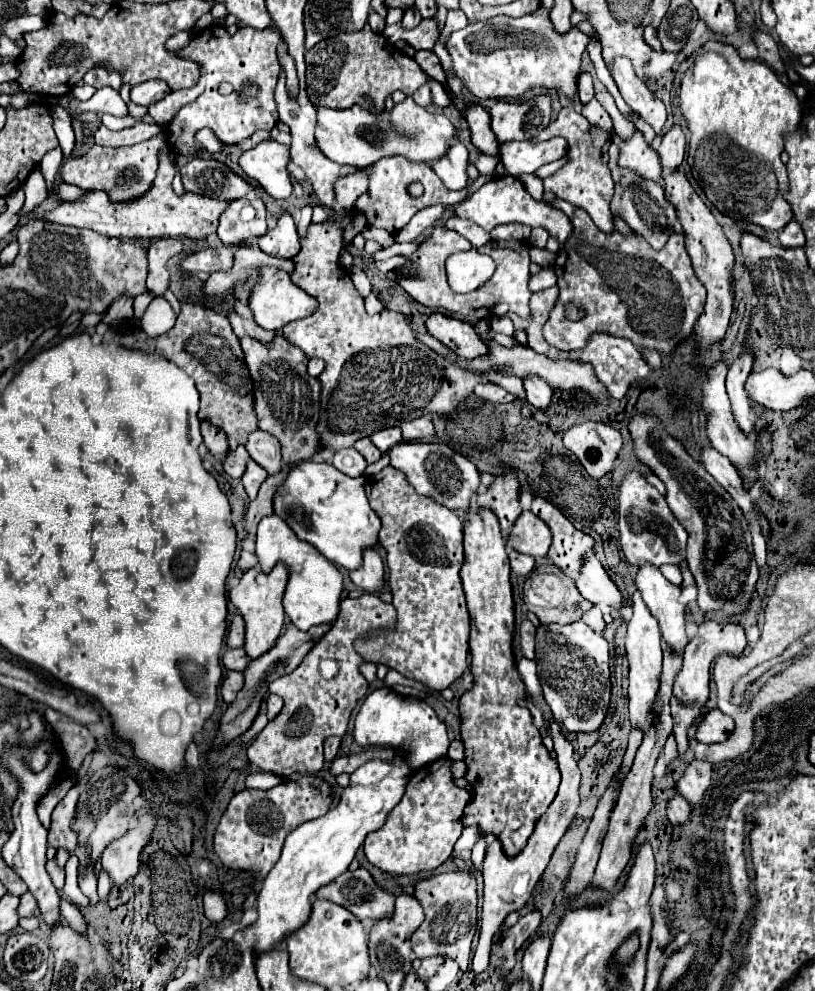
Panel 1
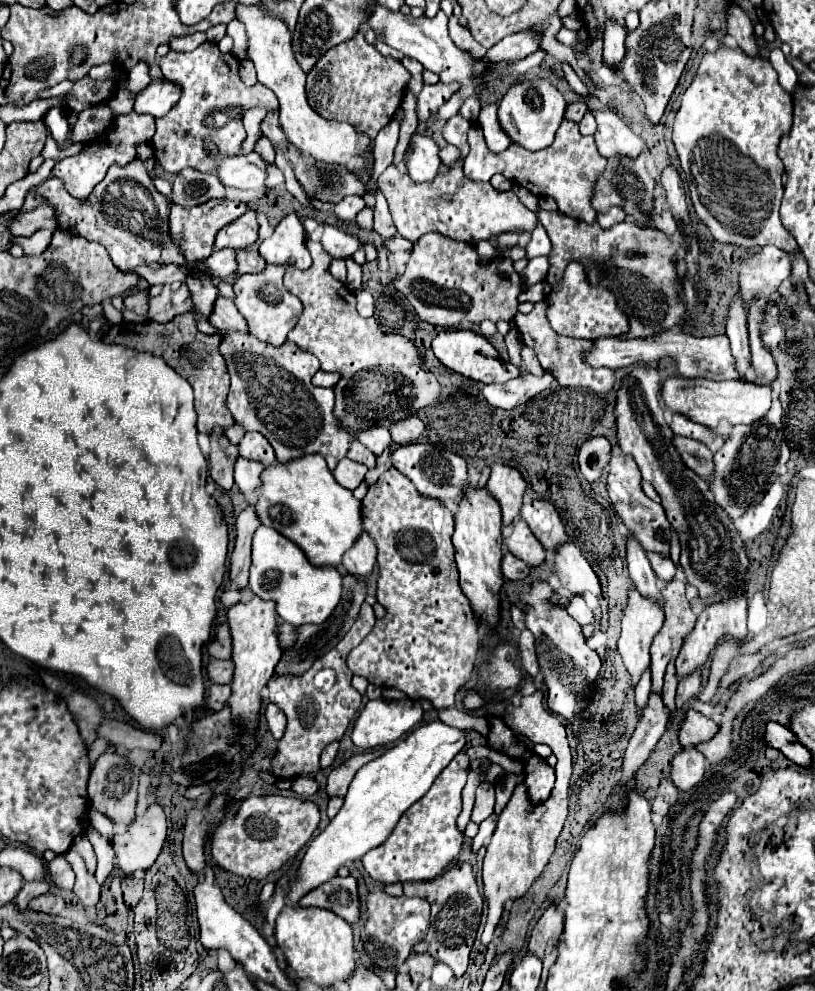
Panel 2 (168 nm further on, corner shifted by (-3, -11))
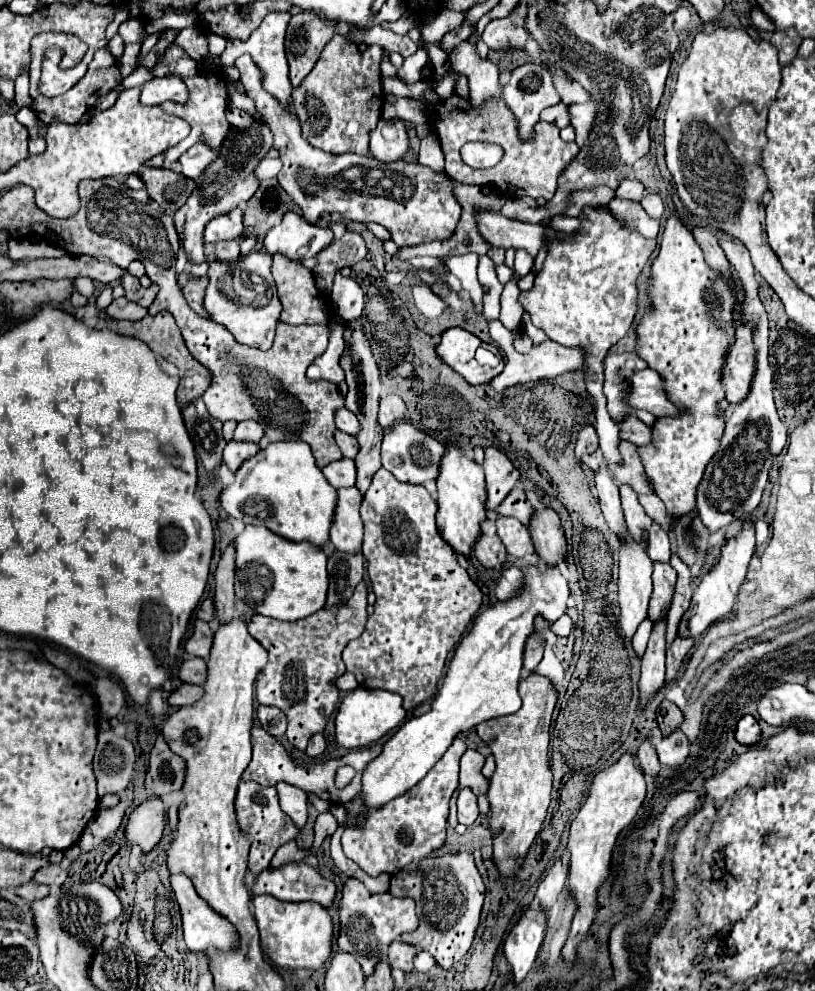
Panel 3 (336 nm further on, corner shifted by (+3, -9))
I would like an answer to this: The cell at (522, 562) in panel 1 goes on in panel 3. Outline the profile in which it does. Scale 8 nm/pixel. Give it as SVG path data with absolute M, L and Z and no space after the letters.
M482 534L474 546L474 556L484 568L500 568L506 562L506 548L498 536Z

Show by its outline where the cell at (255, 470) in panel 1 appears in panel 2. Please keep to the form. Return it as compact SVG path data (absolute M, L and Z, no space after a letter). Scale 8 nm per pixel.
M238 456L236 466L234 466L234 480L244 494L254 494L256 492L256 488L260 486L262 470L264 470L264 466L260 462L246 460L246 458Z

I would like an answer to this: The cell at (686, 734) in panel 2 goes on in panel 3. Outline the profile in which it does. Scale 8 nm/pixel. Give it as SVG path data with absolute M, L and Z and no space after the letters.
M664 700L664 702L660 704L660 708L658 708L660 732L662 732L664 736L666 736L666 734L672 734L682 722L684 722L684 712L682 712L676 704Z

